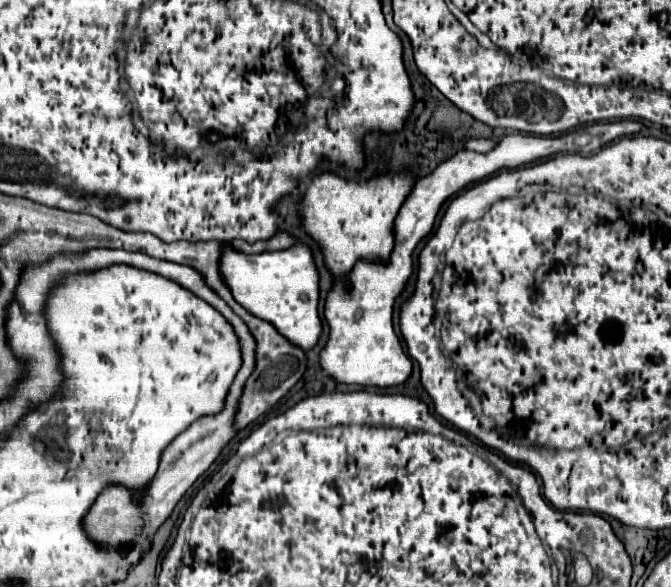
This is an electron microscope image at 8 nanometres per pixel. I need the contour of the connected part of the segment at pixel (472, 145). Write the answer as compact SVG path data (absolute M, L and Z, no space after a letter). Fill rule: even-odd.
M471 138L465 142L467 150L475 150L475 152L487 152L495 146L495 140L485 140L485 138Z

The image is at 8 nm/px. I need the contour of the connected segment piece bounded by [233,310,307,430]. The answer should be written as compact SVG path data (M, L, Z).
M247 310L241 312L239 318L247 324L247 328L253 334L255 344L257 344L257 348L255 348L255 370L243 386L243 392L239 396L235 422L233 422L233 426L241 430L249 422L253 422L261 414L265 414L283 394L289 392L289 388L295 386L295 382L305 372L307 356L301 348L295 348L295 346L287 344L287 340L283 340L283 336L279 336L279 332L275 332L275 328L271 328L271 324L267 324L265 320L255 320L255 316L251 316Z

